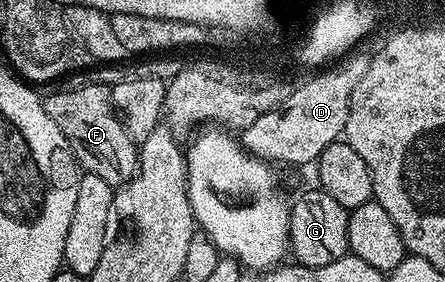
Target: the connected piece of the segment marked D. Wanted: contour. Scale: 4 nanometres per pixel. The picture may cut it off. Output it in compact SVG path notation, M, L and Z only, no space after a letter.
M357 54L349 55L347 58L341 59L339 62L333 63L331 67L327 70L321 71L319 74L321 76L316 76L313 80L308 80L305 84L300 84L297 88L293 87L284 101L276 108L272 108L266 114L262 114L257 118L255 122L250 125L247 125L243 129L244 136L242 135L242 143L245 148L254 156L260 157L261 160L266 160L269 162L277 162L276 160L281 160L284 164L308 164L311 165L313 162L319 160L322 150L326 150L326 146L330 146L334 141L341 139L344 135L344 127L346 126L346 118L348 117L348 103L350 98L354 94L354 86L358 86L358 82L362 80L362 74L366 74L368 69L369 57L365 56L356 56Z

